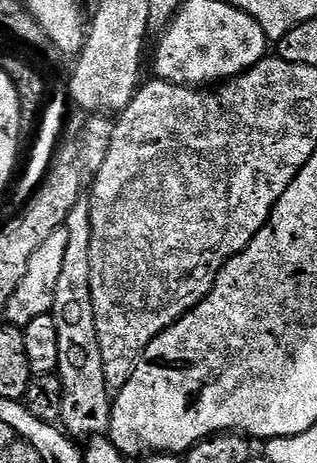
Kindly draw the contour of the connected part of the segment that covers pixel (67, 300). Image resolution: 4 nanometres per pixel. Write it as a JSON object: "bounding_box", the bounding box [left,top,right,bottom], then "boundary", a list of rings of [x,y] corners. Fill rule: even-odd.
{"bounding_box":[51,195,113,439],"boundary":[[[82,195],[79,203],[71,207],[71,215],[67,215],[63,227],[67,231],[67,248],[63,255],[63,268],[53,292],[51,310],[55,327],[59,327],[59,363],[56,374],[63,383],[63,411],[59,425],[70,438],[88,439],[108,434],[113,414],[113,397],[107,375],[103,371],[103,351],[99,347],[99,331],[95,331],[95,303],[91,299],[91,207],[88,196]]]}

